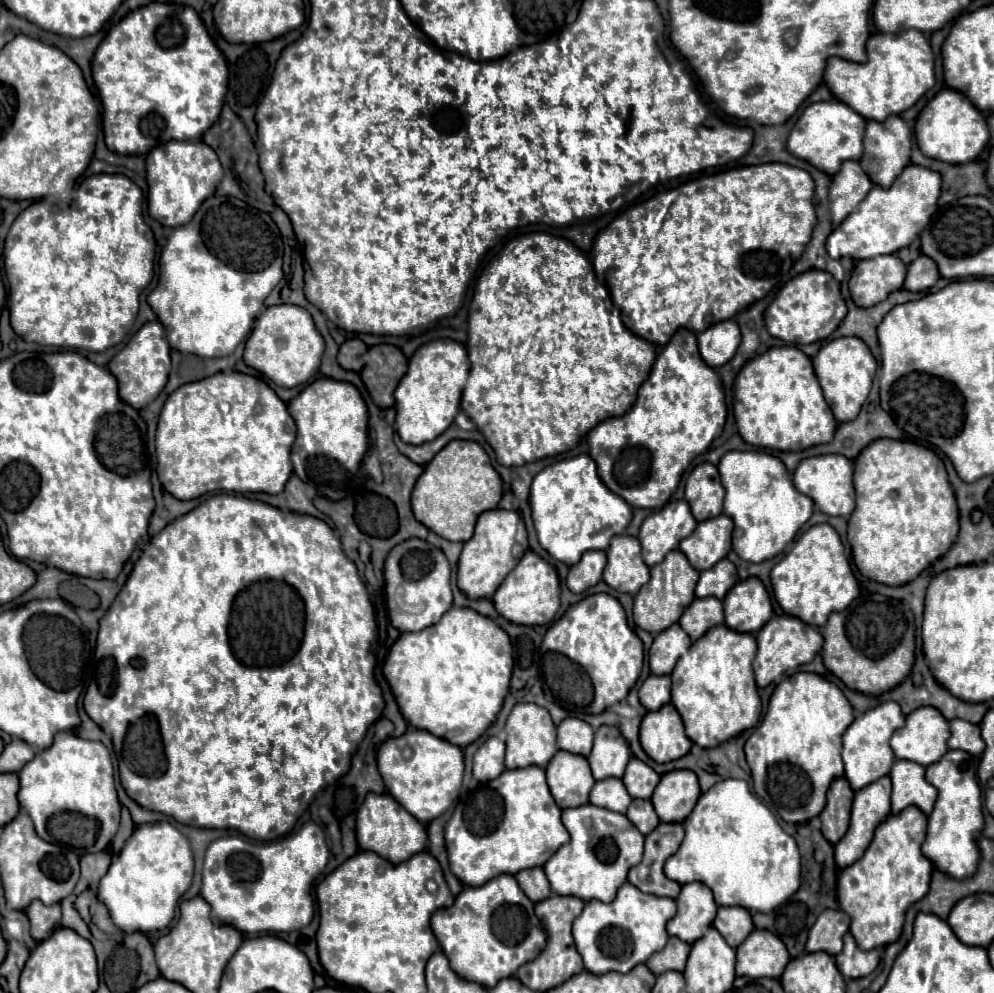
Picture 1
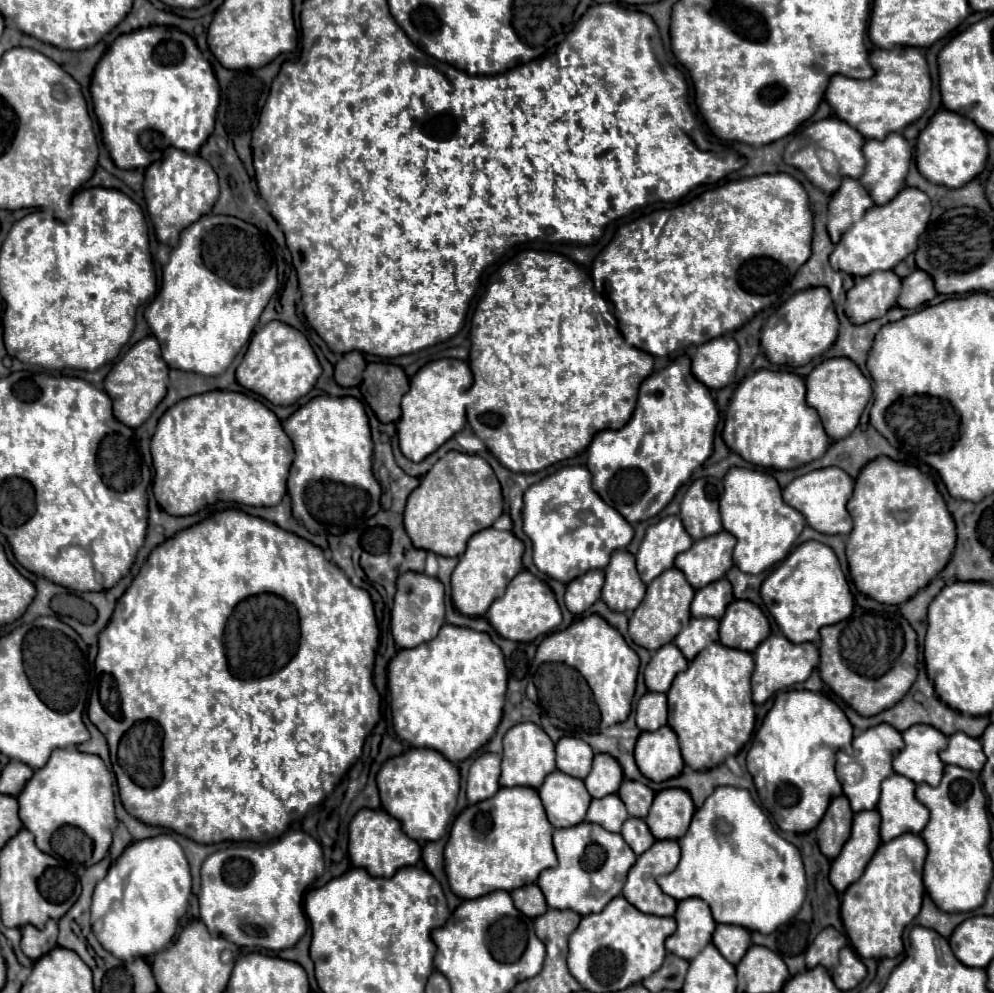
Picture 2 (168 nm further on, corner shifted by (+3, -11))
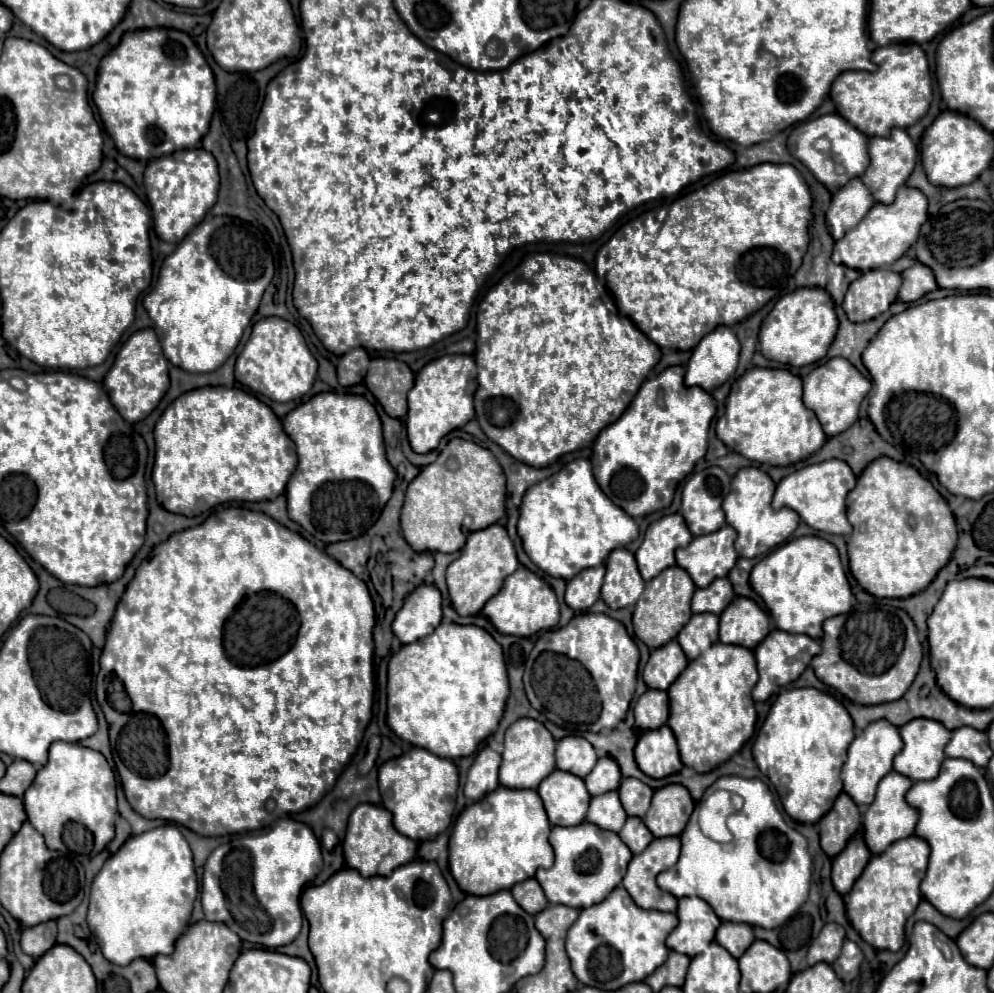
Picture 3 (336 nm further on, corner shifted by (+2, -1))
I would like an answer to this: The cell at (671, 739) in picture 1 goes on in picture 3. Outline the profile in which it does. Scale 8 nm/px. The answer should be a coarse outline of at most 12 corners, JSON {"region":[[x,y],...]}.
{"region":[[668,725],[644,731],[634,753],[652,779],[684,767]]}

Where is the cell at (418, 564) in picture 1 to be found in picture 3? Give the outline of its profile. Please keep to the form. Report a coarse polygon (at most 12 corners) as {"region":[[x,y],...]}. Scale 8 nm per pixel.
{"region":[[434,585],[412,591],[392,623],[400,643],[430,635],[442,621]]}

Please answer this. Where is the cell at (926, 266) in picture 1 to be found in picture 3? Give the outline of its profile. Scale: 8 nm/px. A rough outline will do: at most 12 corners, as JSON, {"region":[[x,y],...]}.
{"region":[[916,263],[902,273],[900,301],[938,289],[932,269]]}

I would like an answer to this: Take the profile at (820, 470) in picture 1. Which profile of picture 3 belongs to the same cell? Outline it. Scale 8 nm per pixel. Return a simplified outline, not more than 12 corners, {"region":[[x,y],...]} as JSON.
{"region":[[828,459],[784,477],[772,507],[816,531],[850,535],[848,463]]}

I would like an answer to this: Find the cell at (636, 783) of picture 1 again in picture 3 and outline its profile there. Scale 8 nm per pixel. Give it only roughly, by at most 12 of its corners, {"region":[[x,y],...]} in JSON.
{"region":[[638,779],[618,787],[630,817],[646,815],[654,791]]}

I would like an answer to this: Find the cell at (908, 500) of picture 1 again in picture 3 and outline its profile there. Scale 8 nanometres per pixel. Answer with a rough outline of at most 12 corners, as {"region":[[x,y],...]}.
{"region":[[878,457],[848,493],[849,570],[912,597],[958,539],[942,495]]}

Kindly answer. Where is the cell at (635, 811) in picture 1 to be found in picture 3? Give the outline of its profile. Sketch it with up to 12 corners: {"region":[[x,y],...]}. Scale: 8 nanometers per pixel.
{"region":[[628,817],[618,837],[634,855],[642,853],[654,835],[638,817]]}

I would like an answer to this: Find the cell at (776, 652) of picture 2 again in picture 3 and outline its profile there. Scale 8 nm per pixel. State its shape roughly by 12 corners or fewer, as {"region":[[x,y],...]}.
{"region":[[778,629],[754,649],[754,701],[796,681],[820,643]]}

